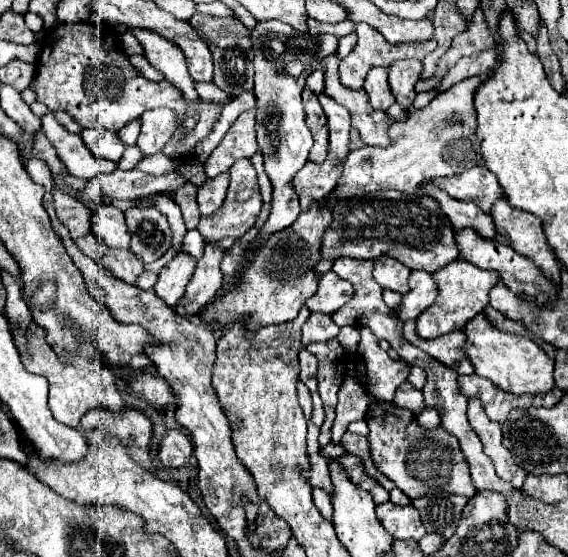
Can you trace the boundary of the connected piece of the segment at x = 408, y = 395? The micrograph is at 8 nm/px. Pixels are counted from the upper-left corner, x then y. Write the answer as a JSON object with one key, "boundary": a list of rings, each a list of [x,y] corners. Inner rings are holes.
{"boundary":[[[402,383],[398,389],[396,389],[396,395],[394,395],[394,403],[402,409],[408,409],[412,411],[414,415],[420,415],[422,409],[426,407],[424,405],[424,395],[420,389],[412,387],[410,383]]]}

